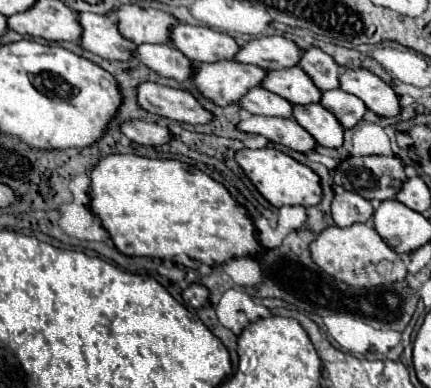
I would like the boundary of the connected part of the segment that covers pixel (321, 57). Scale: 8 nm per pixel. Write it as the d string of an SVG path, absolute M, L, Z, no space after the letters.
M308 49L302 55L300 67L312 77L312 81L322 89L322 91L330 91L330 89L338 89L338 77L342 67L324 51L320 49Z

